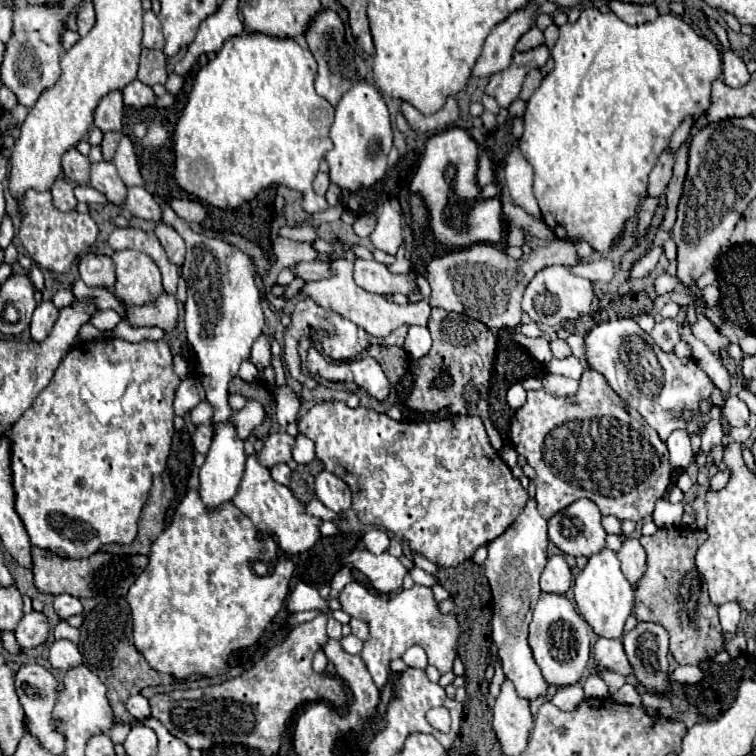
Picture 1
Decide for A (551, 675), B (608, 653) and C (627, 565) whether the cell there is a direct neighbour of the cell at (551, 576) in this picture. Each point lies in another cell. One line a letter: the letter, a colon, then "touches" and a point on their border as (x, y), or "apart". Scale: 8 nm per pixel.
A: touches (554, 593)
B: apart
C: apart

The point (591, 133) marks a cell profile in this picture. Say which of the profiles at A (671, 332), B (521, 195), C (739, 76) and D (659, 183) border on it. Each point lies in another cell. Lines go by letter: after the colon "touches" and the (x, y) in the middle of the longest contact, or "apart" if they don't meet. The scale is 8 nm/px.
A: apart
B: touches (532, 180)
C: touches (722, 63)
D: touches (653, 168)

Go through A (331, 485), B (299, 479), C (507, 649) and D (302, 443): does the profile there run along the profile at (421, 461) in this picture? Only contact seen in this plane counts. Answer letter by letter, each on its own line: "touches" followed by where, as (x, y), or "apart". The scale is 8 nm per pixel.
A: touches (343, 481)
B: touches (321, 463)
C: touches (509, 526)
D: touches (311, 441)

